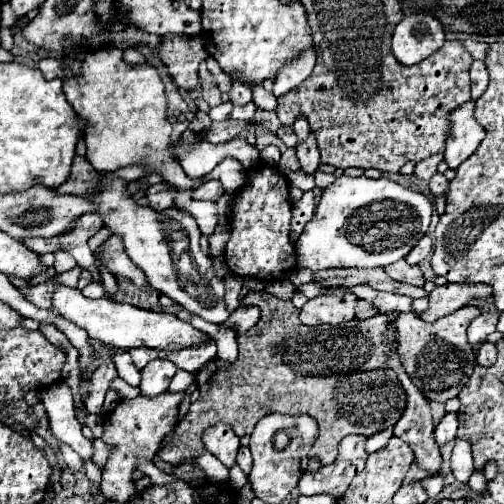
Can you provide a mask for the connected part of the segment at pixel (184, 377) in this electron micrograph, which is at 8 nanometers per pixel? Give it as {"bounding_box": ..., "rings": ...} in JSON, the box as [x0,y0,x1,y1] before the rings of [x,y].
{"bounding_box":[169,370,195,392],"rings":[[[177,370],[177,374],[173,376],[173,380],[169,384],[169,392],[185,392],[193,380],[195,380],[193,374],[189,374],[185,370]]]}

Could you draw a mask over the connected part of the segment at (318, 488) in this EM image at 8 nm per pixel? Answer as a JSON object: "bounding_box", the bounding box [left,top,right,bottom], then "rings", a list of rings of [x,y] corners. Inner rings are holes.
{"bounding_box":[299,436,367,498],"rings":[[[345,436],[339,442],[339,454],[335,462],[319,468],[317,472],[305,472],[299,480],[299,492],[305,496],[329,494],[341,498],[349,488],[351,480],[363,470],[367,460],[365,436]]]}

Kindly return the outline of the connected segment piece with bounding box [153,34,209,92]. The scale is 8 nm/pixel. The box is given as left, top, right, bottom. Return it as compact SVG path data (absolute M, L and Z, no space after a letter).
M169 34L163 38L163 44L153 50L153 54L157 54L161 62L169 68L169 74L179 88L191 92L199 86L197 66L209 56L201 38L185 40L183 36Z

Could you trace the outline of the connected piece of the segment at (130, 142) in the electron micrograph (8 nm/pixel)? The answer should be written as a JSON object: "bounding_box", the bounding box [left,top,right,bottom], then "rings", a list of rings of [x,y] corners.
{"bounding_box":[63,46,203,192],"rings":[[[111,46],[97,54],[87,54],[81,74],[71,76],[63,86],[67,102],[85,122],[87,160],[95,170],[121,170],[139,164],[183,192],[203,184],[203,178],[189,178],[181,164],[171,156],[167,100],[161,78],[151,64],[129,66],[123,62],[123,52]]]}

